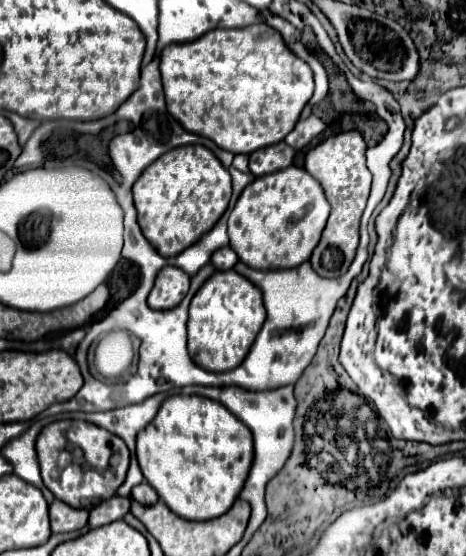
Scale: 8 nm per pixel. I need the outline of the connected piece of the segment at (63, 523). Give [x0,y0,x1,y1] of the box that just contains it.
[50,501,88,533]

